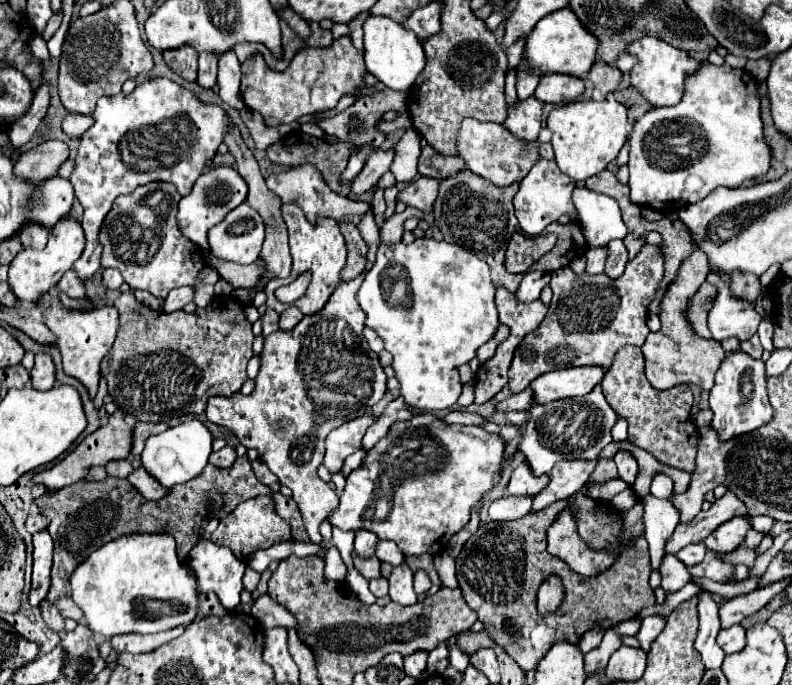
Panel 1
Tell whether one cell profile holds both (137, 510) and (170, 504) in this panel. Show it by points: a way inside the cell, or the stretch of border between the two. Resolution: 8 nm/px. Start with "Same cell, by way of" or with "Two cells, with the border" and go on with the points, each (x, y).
Same cell, by way of (152, 521)

